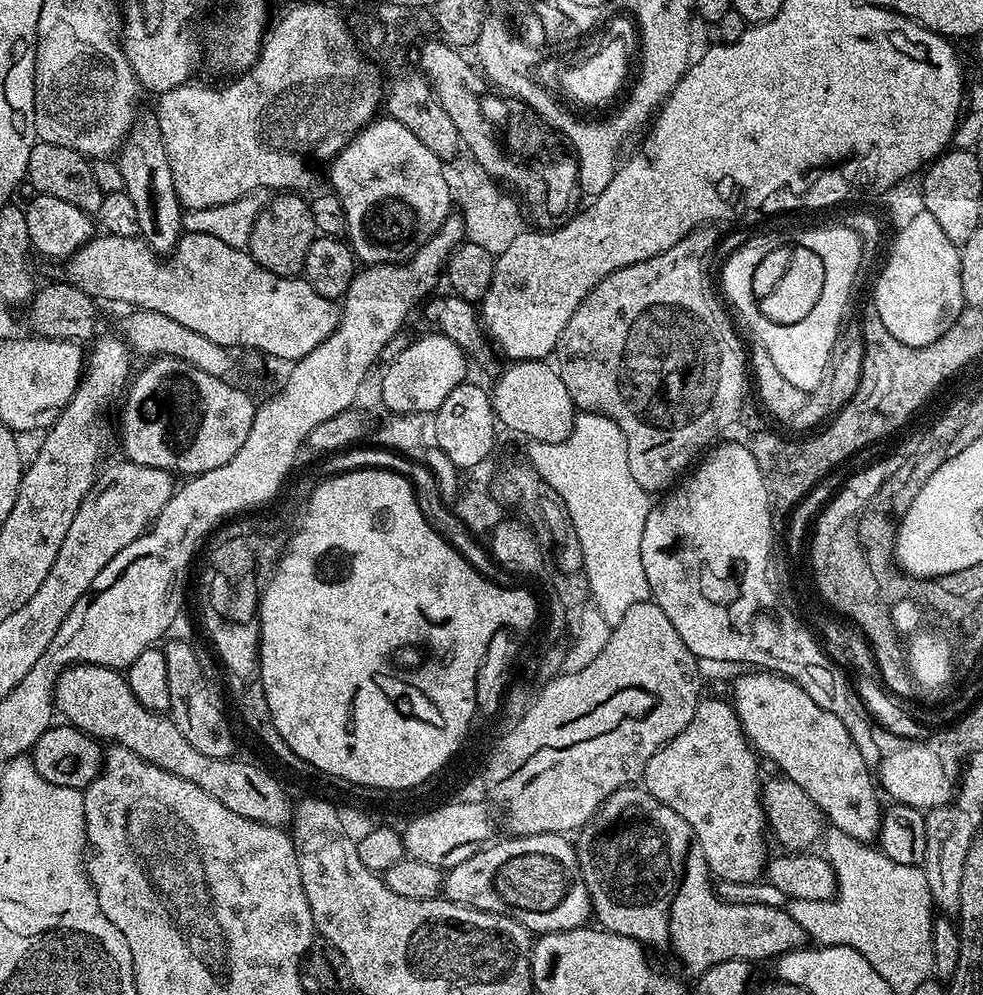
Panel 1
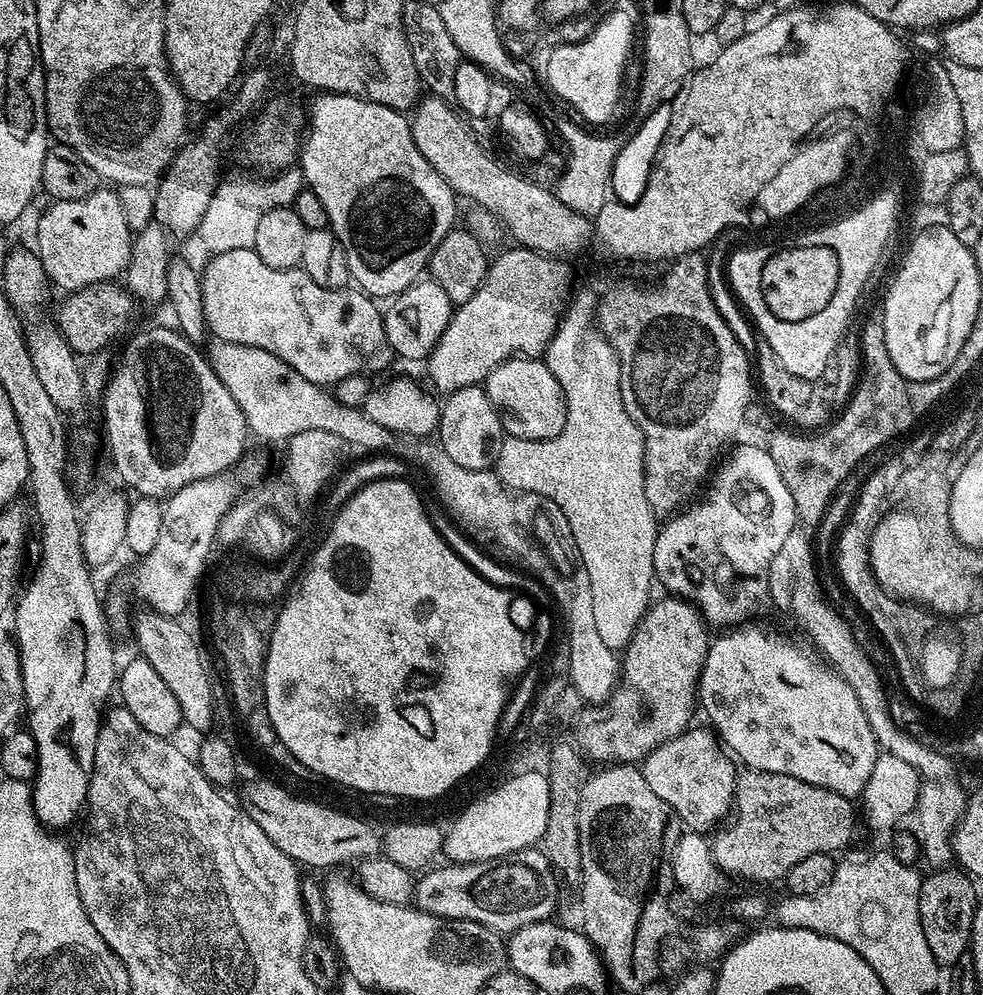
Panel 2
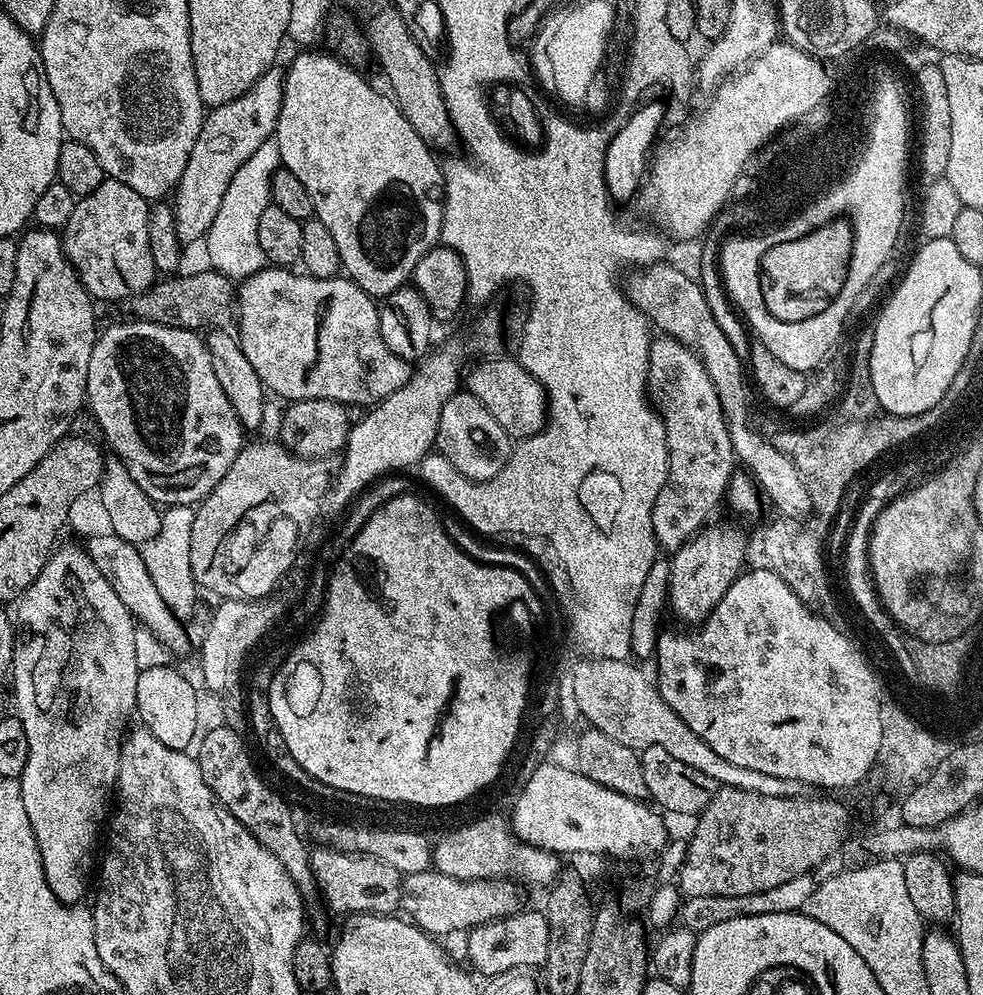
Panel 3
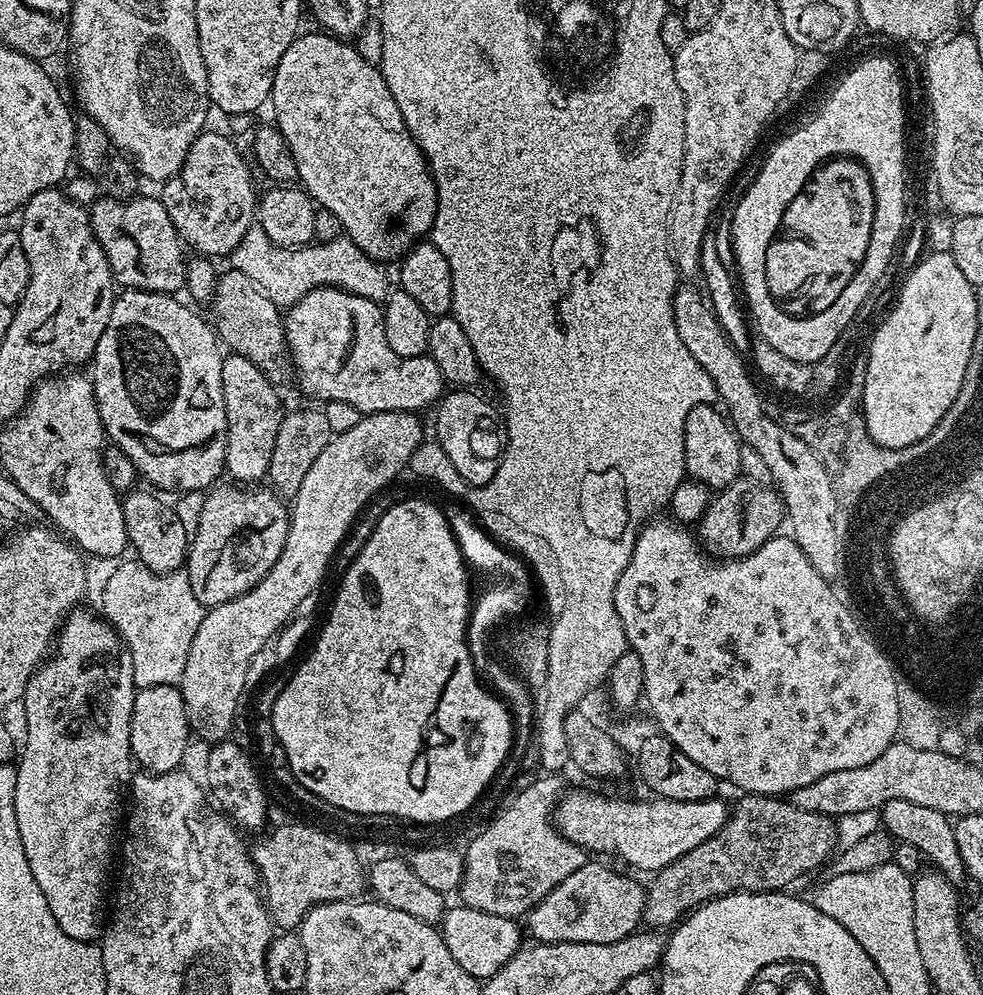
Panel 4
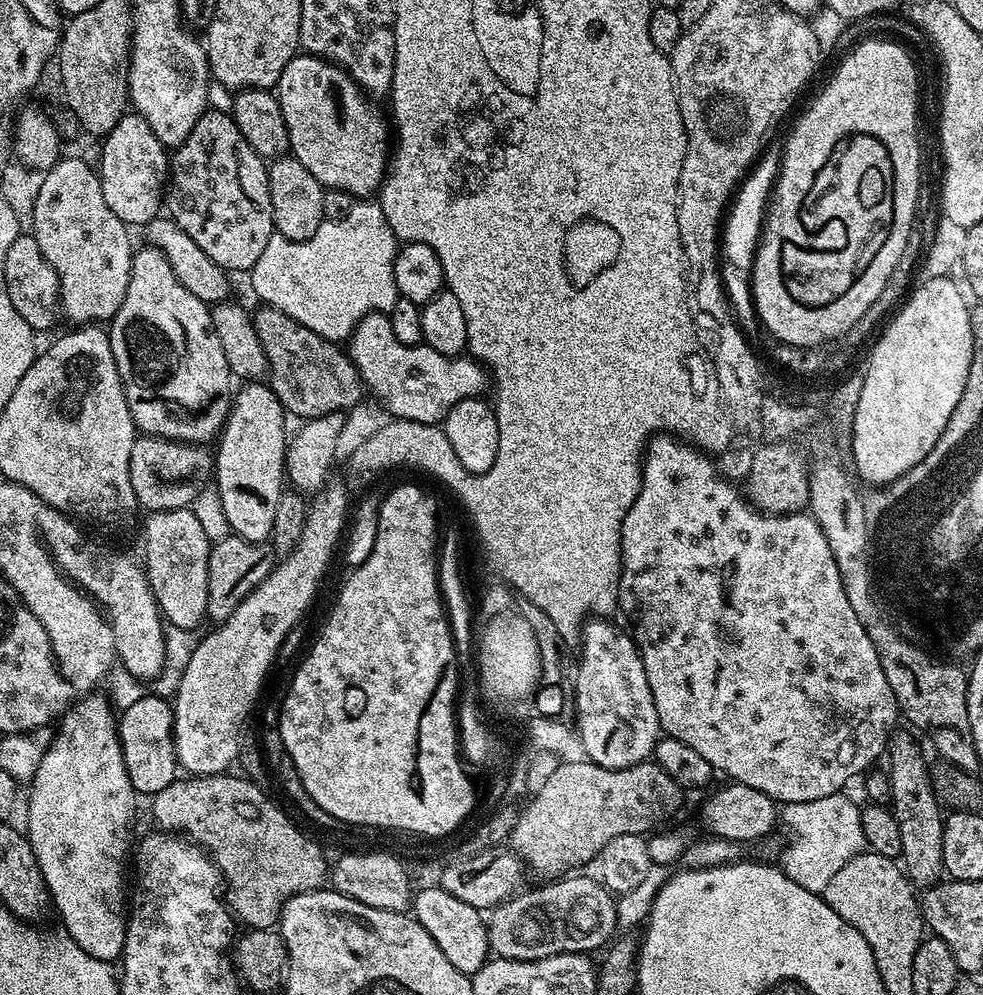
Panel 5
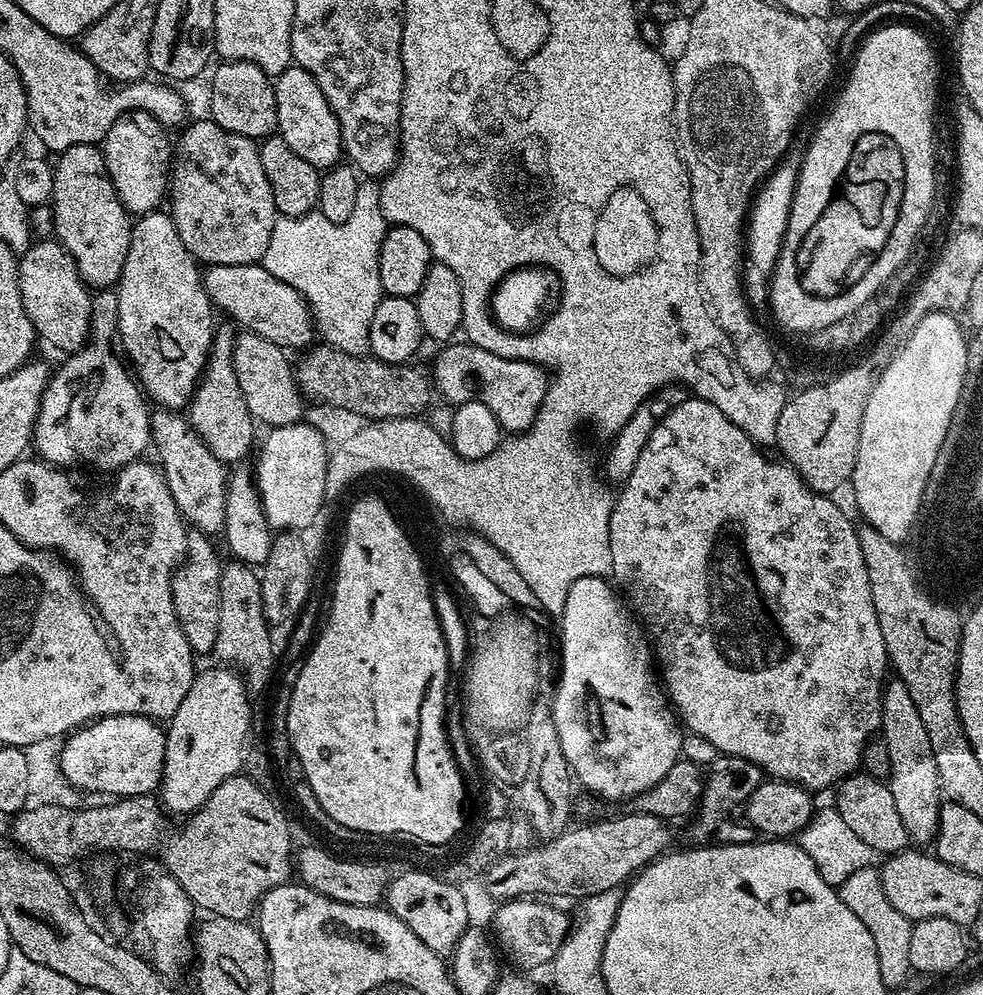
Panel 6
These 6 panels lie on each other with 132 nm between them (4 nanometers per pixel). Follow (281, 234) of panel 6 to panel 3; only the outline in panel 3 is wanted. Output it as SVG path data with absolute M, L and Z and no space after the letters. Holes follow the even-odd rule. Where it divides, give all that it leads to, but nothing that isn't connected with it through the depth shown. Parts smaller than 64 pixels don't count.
M275 138L262 142L262 146L258 146L258 150L238 166L238 174L230 178L222 206L218 206L218 214L214 214L214 222L202 241L204 252L212 263L209 264L211 271L220 272L233 282L242 282L245 277L265 268L262 246L258 246L258 218L262 218L262 210L268 208L272 199L272 173L281 167Z

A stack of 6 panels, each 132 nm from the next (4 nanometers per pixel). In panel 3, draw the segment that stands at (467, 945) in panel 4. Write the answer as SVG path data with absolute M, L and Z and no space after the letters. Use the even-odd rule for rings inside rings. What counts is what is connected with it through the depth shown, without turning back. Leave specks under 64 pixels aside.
M521 910L501 920L491 920L467 933L468 960L484 978L504 971L539 969L546 958L547 920L543 911Z

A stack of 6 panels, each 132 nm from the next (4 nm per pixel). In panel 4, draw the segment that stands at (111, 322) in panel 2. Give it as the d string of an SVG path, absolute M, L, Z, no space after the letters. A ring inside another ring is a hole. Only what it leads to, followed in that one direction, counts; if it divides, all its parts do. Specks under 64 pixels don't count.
M228 270L225 276L223 273L217 279L211 308L216 315L214 331L229 353L250 358L250 362L254 362L254 366L258 366L258 370L262 370L262 374L277 386L283 385L287 376L289 379L293 366L284 333L284 316L278 305L251 278L235 270Z

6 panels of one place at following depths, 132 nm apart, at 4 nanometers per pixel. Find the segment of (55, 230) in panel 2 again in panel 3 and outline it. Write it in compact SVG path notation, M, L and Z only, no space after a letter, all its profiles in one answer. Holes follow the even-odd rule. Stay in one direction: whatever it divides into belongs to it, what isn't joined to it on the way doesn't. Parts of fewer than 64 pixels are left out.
M107 178L100 183L98 190L79 197L75 201L73 213L62 227L64 253L74 266L78 278L86 286L88 293L97 301L127 302L156 283L158 273L154 266L154 254L150 254L149 211L149 201L144 200L142 194L138 194L138 190L130 190L130 186Z

